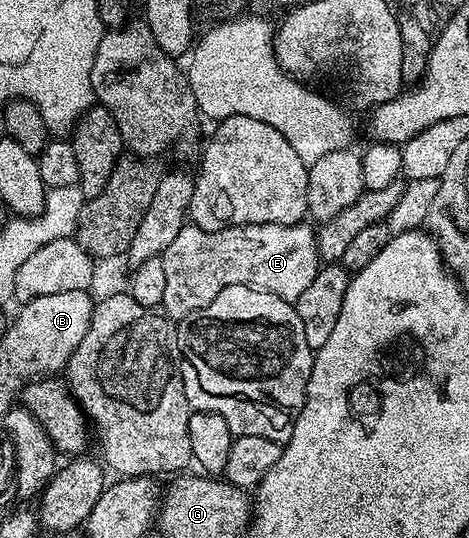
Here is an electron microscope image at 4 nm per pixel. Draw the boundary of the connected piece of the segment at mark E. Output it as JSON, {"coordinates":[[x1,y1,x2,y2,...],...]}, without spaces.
{"coordinates":[[310,222,281,225,280,223,258,223,257,225,241,225,226,227,220,231,206,231,194,225,184,225,181,233,162,253,165,267,165,293,161,307,168,320,178,321,197,309,205,309,221,289,229,289,229,285,245,285,256,287,265,293,273,293,286,303,294,303,307,286,317,277,321,260,315,236,316,228]]}

